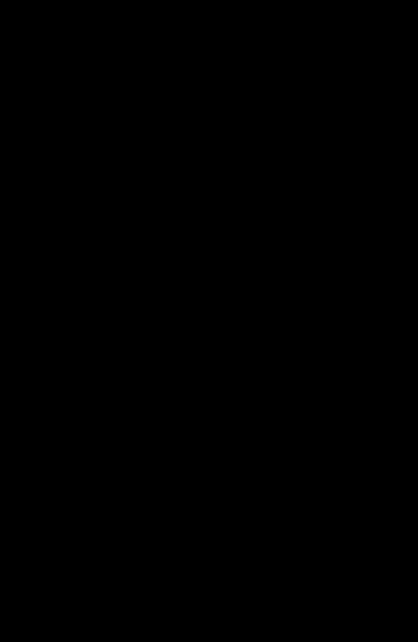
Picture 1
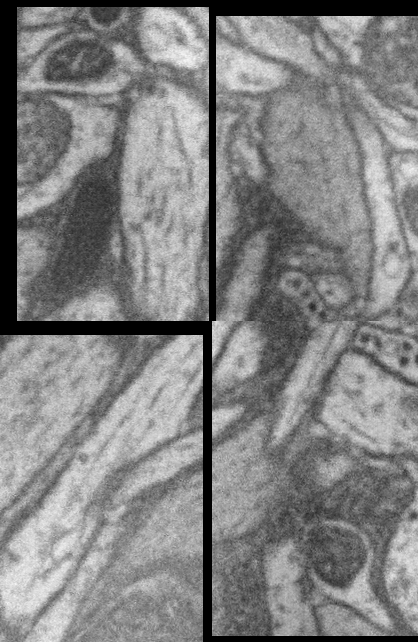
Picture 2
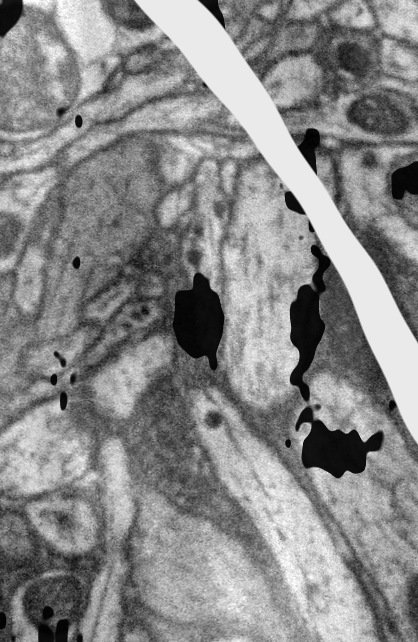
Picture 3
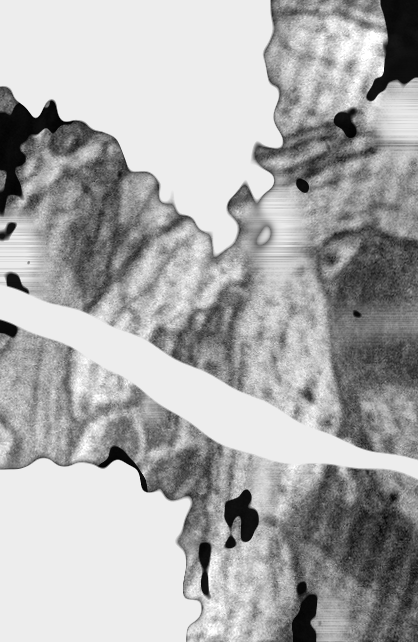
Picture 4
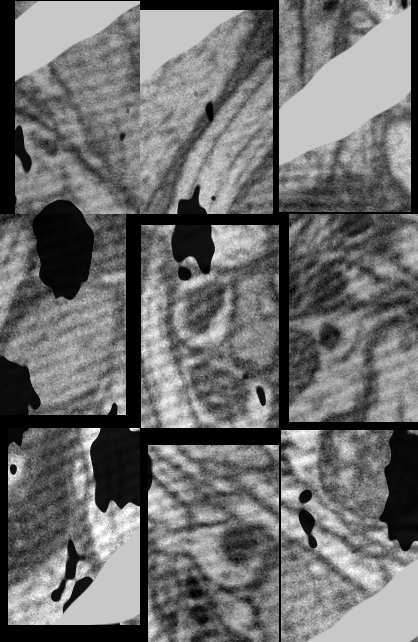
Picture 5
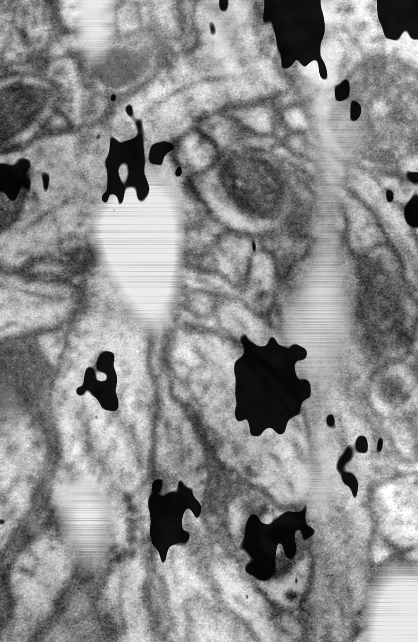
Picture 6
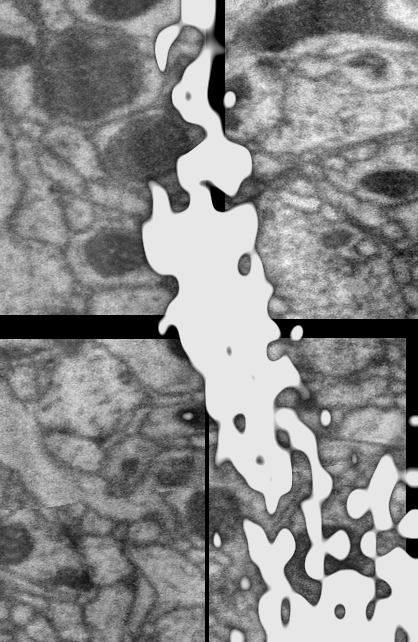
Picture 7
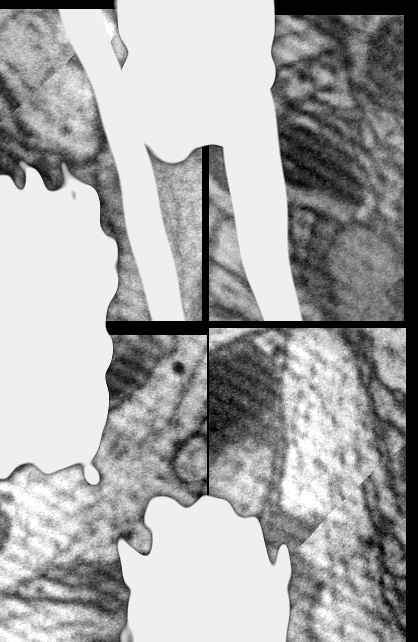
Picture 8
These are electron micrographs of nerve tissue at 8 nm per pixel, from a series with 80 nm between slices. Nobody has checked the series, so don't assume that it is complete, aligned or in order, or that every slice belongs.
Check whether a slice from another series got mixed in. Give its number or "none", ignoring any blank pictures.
7

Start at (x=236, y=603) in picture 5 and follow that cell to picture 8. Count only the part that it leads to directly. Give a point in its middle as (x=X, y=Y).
(x=226, y=248)

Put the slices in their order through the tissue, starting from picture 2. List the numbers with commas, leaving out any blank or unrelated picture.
2, 3, 5, 6, 8, 4

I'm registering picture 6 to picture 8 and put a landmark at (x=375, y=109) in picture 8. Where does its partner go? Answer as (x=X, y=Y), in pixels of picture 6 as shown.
(x=346, y=155)

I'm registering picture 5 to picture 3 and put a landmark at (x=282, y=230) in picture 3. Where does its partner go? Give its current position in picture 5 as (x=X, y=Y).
(x=397, y=392)

